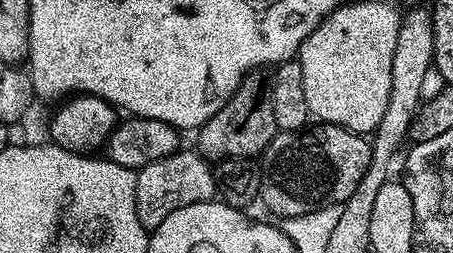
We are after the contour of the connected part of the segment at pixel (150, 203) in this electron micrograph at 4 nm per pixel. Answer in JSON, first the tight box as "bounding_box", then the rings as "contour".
{"bounding_box":[135,148,213,232],"contour":[[[181,148],[173,156],[165,156],[165,160],[157,160],[148,166],[142,166],[135,175],[135,207],[137,220],[148,232],[155,230],[169,212],[177,212],[177,208],[188,206],[194,202],[204,201],[203,194],[213,182],[213,170],[208,159],[200,156],[194,149]]]}

